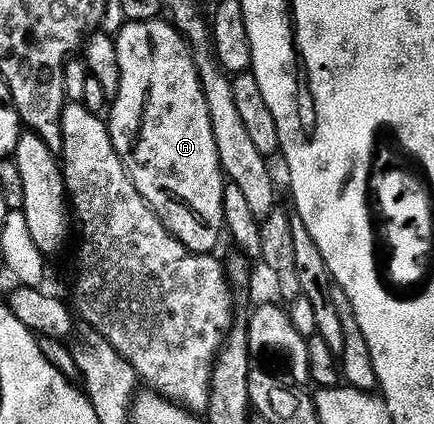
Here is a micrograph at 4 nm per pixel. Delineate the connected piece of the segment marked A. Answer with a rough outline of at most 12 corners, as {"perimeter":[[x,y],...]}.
{"perimeter":[[162,17],[114,35],[117,156],[194,254],[223,234],[195,60]]}

